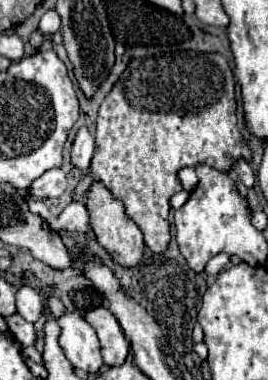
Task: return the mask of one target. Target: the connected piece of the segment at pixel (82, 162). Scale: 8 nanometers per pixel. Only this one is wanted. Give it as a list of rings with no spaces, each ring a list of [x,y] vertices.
[[[82,127],[72,143],[72,163],[74,167],[86,171],[96,153],[96,139],[88,127]]]

